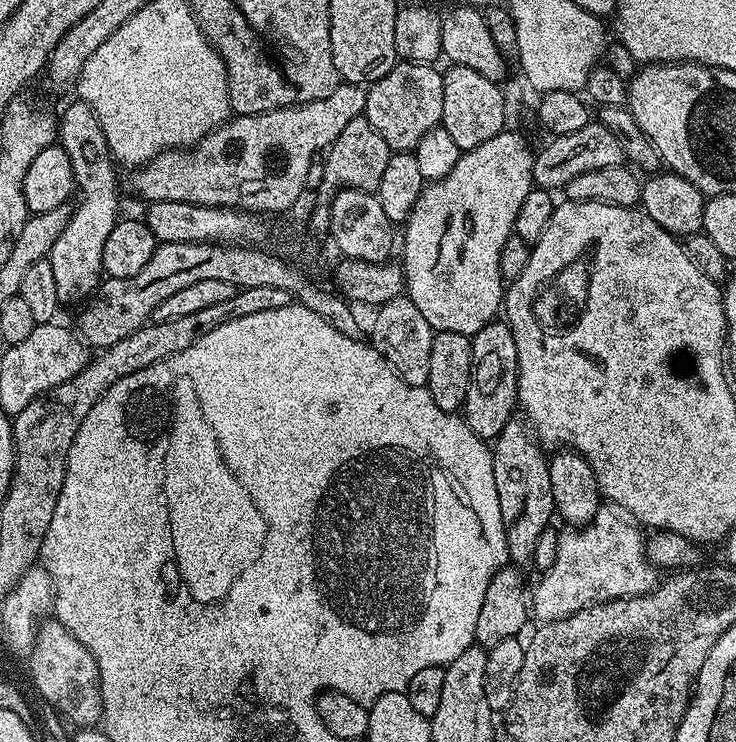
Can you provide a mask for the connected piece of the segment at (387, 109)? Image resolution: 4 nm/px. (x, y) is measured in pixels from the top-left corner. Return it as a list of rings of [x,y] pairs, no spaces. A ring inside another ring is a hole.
[[[397,62],[390,74],[367,85],[362,114],[393,152],[414,153],[418,142],[440,124],[443,85],[444,74],[436,64]]]

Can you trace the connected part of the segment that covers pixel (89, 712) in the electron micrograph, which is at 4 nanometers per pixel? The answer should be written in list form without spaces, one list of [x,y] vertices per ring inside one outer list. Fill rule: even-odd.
[[[55,618],[41,623],[32,651],[27,653],[28,672],[32,675],[32,684],[36,692],[48,704],[53,704],[64,716],[69,716],[76,726],[96,726],[104,715],[100,679],[94,654],[70,634],[66,626]]]

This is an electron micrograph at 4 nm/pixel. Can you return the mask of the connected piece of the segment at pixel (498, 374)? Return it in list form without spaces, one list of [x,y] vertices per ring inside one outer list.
[[[500,318],[490,321],[486,326],[482,326],[482,330],[475,332],[471,338],[472,361],[470,362],[470,390],[466,390],[466,402],[462,409],[462,415],[466,426],[470,426],[470,430],[479,440],[492,442],[495,441],[498,434],[502,434],[506,422],[513,419],[514,409],[518,404],[516,399],[516,388],[520,384],[518,346],[514,342],[512,328]]]

